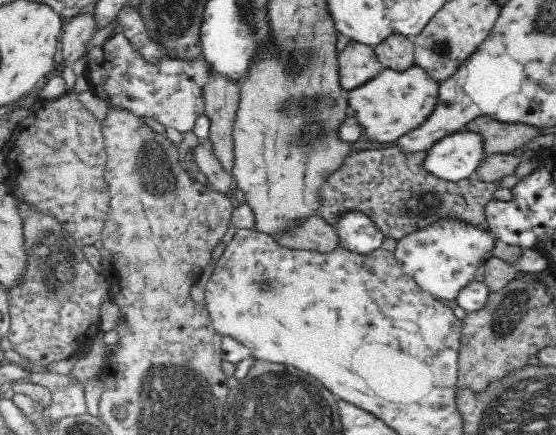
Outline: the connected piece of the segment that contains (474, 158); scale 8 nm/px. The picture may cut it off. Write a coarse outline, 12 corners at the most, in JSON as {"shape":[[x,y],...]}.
{"shape":[[456,131],[435,142],[424,167],[467,179],[487,157],[484,137]]}

